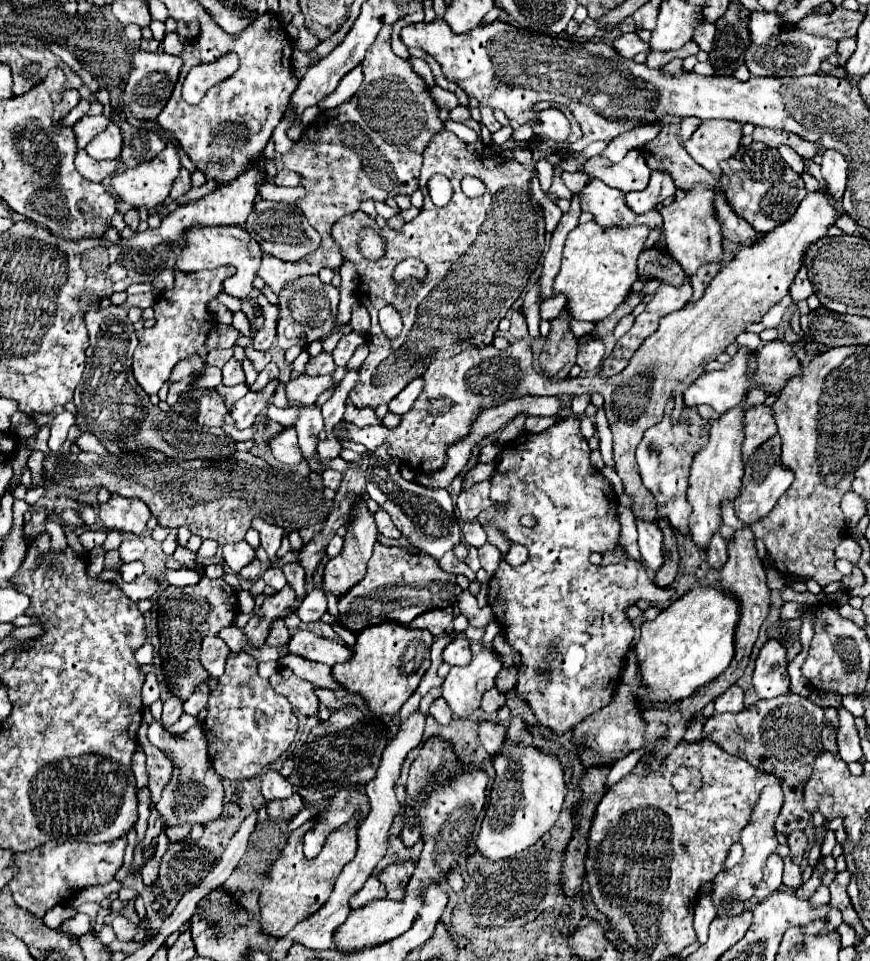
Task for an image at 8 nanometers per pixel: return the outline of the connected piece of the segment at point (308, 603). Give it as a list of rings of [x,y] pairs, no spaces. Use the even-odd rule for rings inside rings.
[[[315,589],[315,591],[311,591],[311,595],[307,595],[303,599],[301,607],[295,613],[303,623],[311,623],[311,621],[319,621],[325,611],[327,611],[327,599],[325,599],[323,591]]]

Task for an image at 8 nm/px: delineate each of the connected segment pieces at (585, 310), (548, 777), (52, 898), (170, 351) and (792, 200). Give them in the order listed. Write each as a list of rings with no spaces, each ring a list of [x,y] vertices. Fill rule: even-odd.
[[[595,221],[577,225],[563,247],[561,271],[553,281],[553,295],[563,293],[567,297],[567,313],[577,321],[603,321],[609,317],[629,295],[631,285],[637,281],[635,261],[643,251],[647,239],[647,227],[603,229]]]
[[[519,717],[511,721],[503,749],[493,759],[493,765],[497,777],[493,781],[489,807],[483,817],[481,831],[475,839],[477,853],[481,853],[487,861],[515,857],[517,853],[529,849],[555,825],[565,799],[563,767],[559,759],[549,753],[539,753],[533,747],[531,731],[523,725]]]
[[[125,839],[101,845],[51,841],[39,849],[17,853],[15,863],[19,867],[19,875],[15,875],[15,879],[9,883],[13,901],[41,919],[51,907],[69,901],[77,891],[91,885],[113,881],[117,869],[123,865],[125,845],[127,845]]]
[[[219,267],[213,271],[199,271],[193,275],[175,271],[175,287],[169,291],[161,291],[153,305],[157,317],[155,327],[137,331],[139,345],[133,353],[133,377],[145,393],[157,393],[163,387],[163,383],[169,381],[171,371],[179,361],[185,361],[193,355],[199,355],[201,361],[207,359],[205,341],[213,331],[213,319],[207,311],[207,305],[223,291],[223,281],[233,273],[235,267]]]
[[[763,143],[741,147],[731,159],[721,163],[721,169],[721,185],[727,203],[759,233],[769,233],[777,225],[785,223],[807,195],[803,179],[781,159],[777,149],[765,147]]]

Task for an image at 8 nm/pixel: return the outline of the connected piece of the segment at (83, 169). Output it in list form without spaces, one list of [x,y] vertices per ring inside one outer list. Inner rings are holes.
[[[79,149],[77,159],[75,159],[75,167],[79,169],[79,173],[81,173],[85,179],[105,181],[107,177],[111,177],[111,175],[117,173],[119,163],[117,163],[117,161],[97,161],[97,159],[89,157],[83,149]]]

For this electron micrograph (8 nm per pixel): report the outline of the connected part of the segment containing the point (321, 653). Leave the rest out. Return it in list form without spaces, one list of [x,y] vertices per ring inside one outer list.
[[[297,631],[289,643],[289,651],[305,657],[309,661],[319,661],[329,667],[335,663],[347,663],[351,659],[351,649],[343,643],[319,637],[311,631]]]

